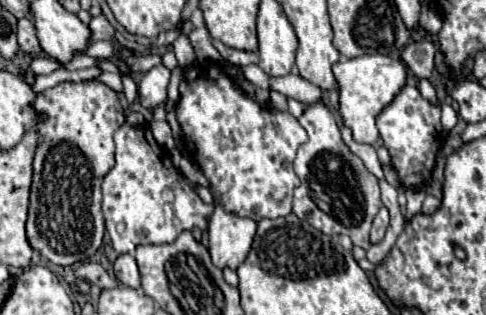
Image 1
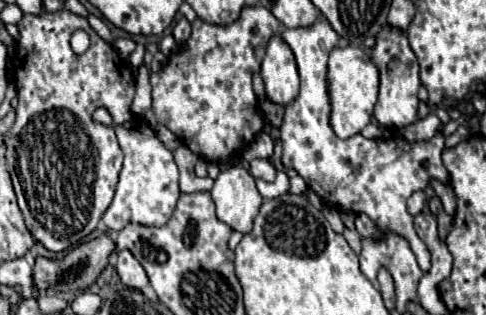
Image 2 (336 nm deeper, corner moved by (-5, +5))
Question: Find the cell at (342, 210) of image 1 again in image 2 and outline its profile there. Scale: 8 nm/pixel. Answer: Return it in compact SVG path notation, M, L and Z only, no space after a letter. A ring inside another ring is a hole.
M319 16L311 28L285 30L281 36L291 46L301 76L299 94L285 106L283 124L279 128L283 140L283 166L295 170L305 180L307 188L323 202L355 214L367 214L381 230L407 238L417 256L419 268L427 272L431 266L431 254L415 234L413 216L407 212L405 202L413 192L425 190L431 178L439 178L441 182L449 180L441 162L445 138L441 132L427 142L407 142L403 138L369 140L363 136L351 136L347 140L337 138L329 122L331 102L327 60L329 52L337 46L339 36L323 16Z

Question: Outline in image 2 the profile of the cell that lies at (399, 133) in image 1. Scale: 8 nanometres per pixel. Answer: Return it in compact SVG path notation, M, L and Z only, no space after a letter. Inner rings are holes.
M385 26L377 34L377 44L373 48L373 62L379 68L381 86L379 86L379 100L375 104L375 118L381 126L387 128L405 128L419 120L417 116L417 90L419 90L419 64L417 58L407 42L407 36L403 30L395 30L393 26Z

